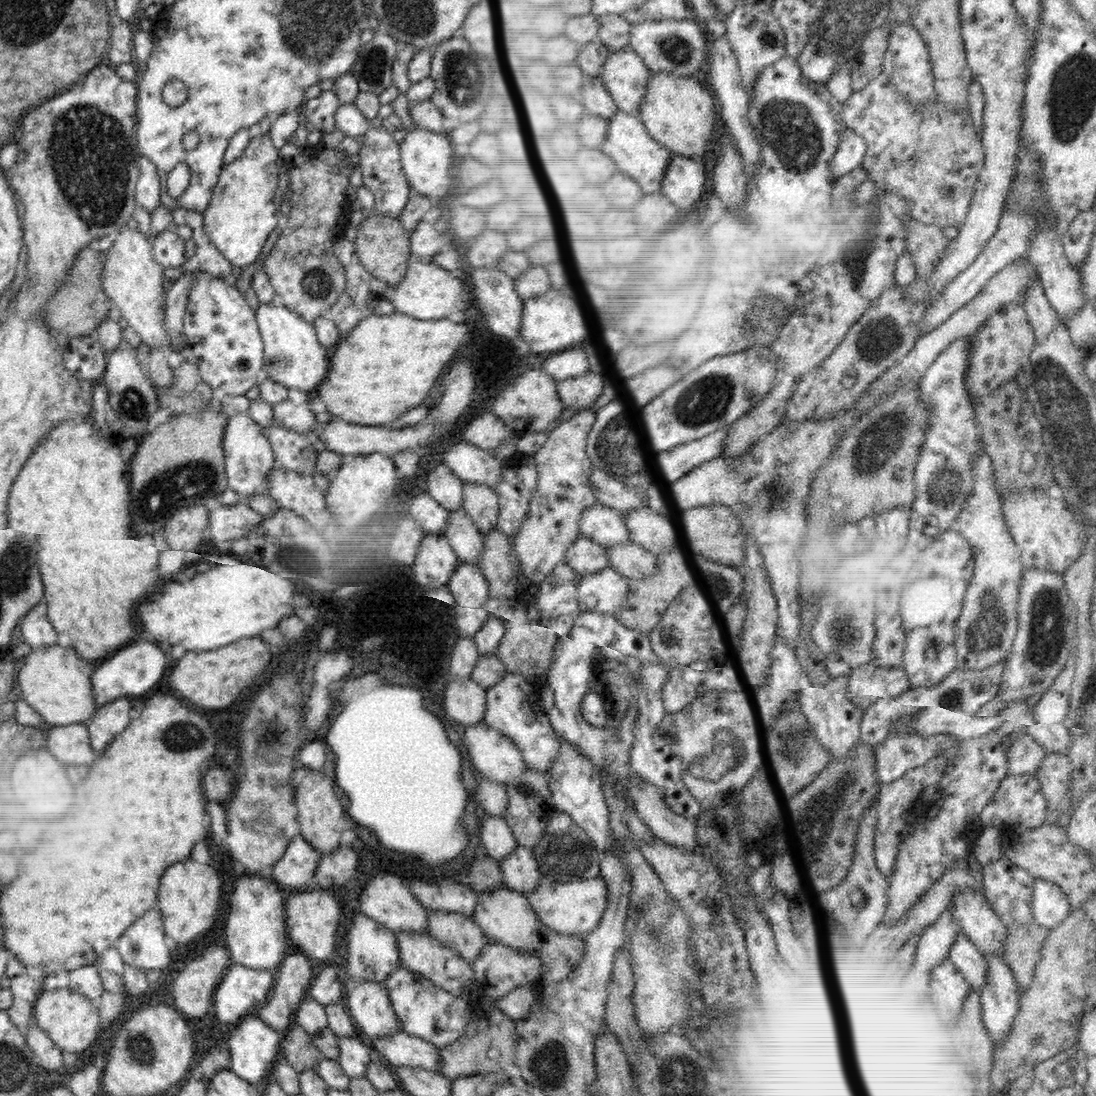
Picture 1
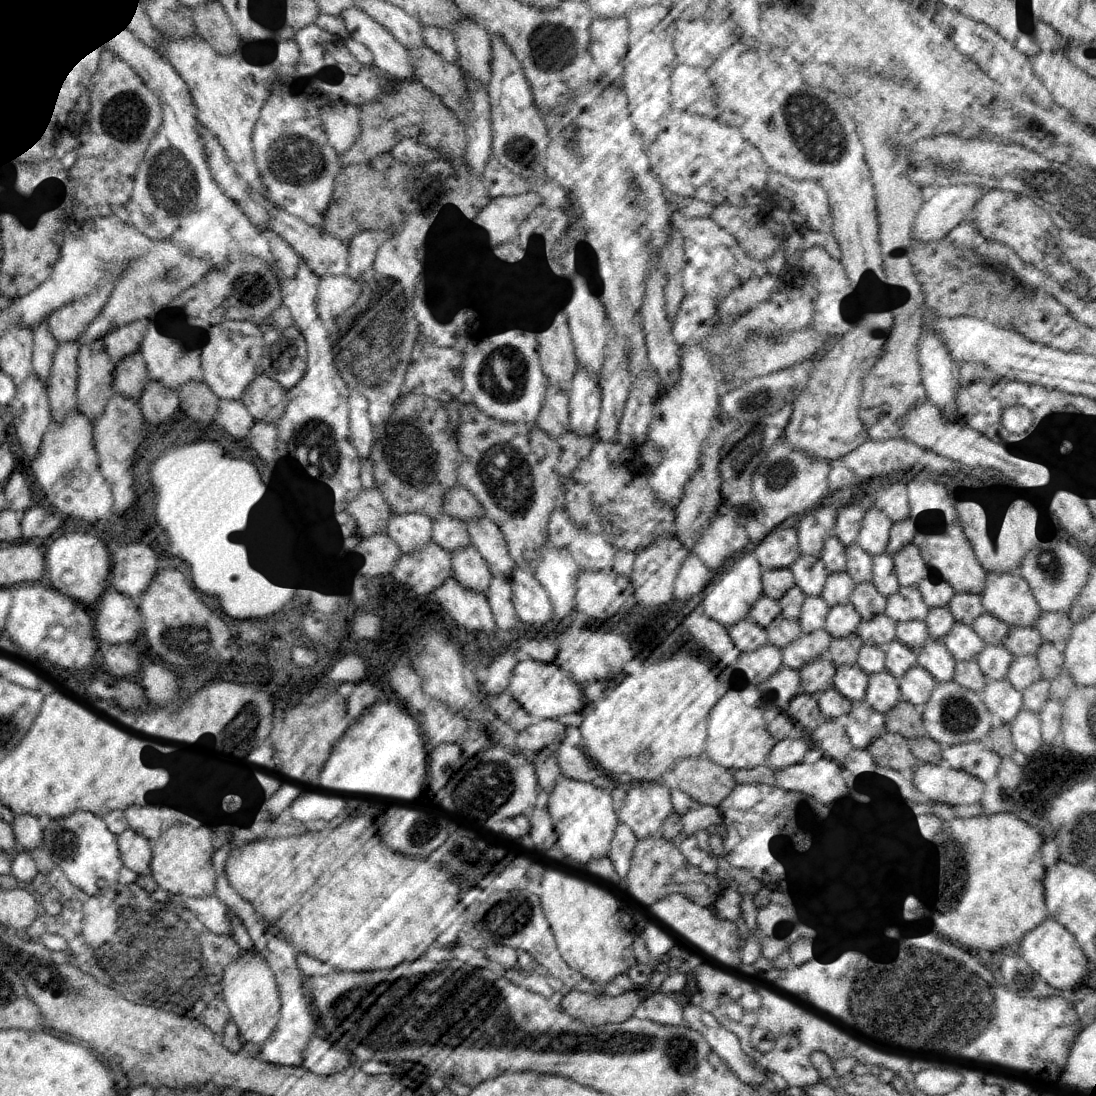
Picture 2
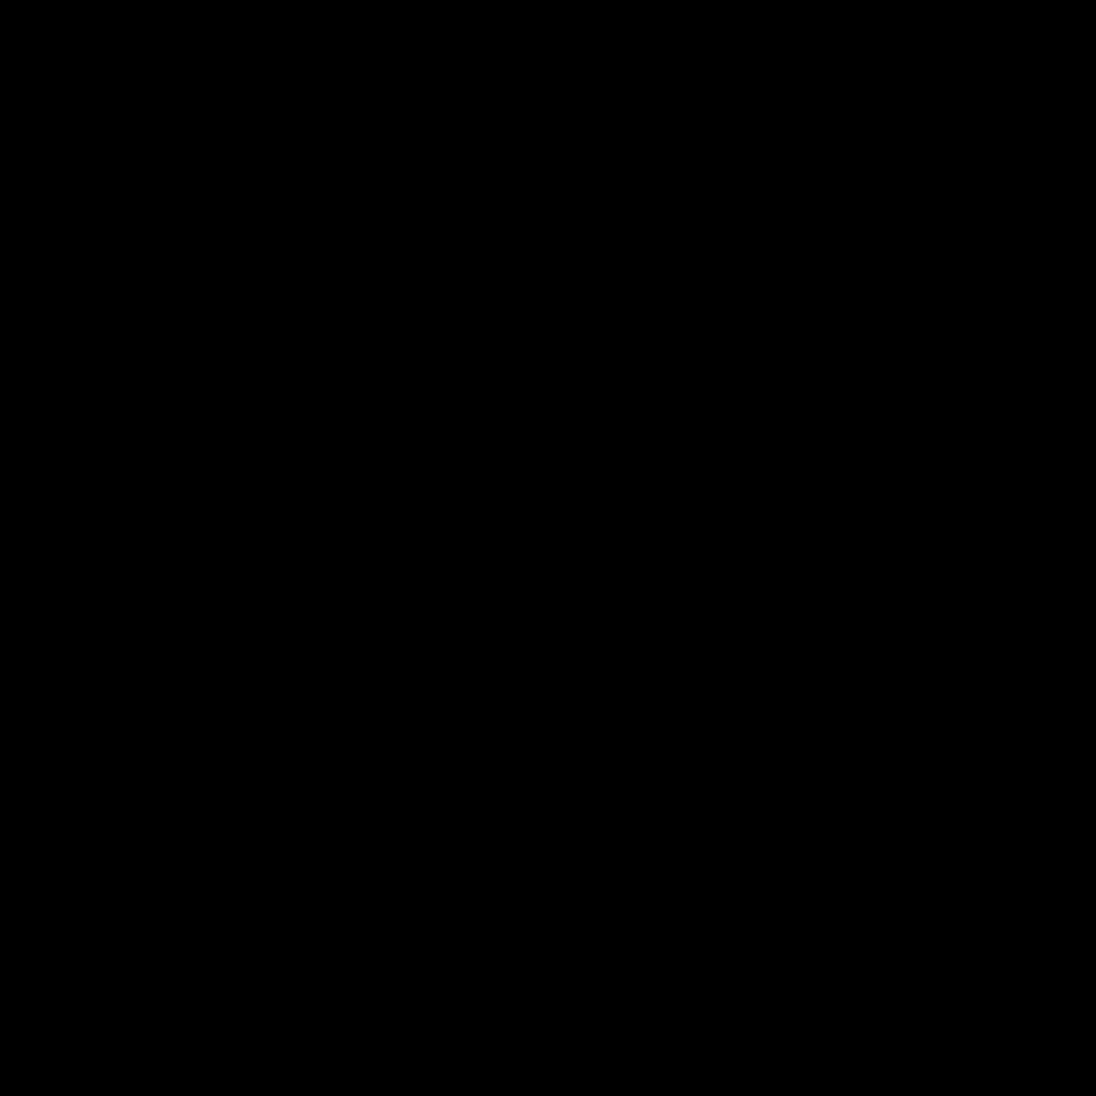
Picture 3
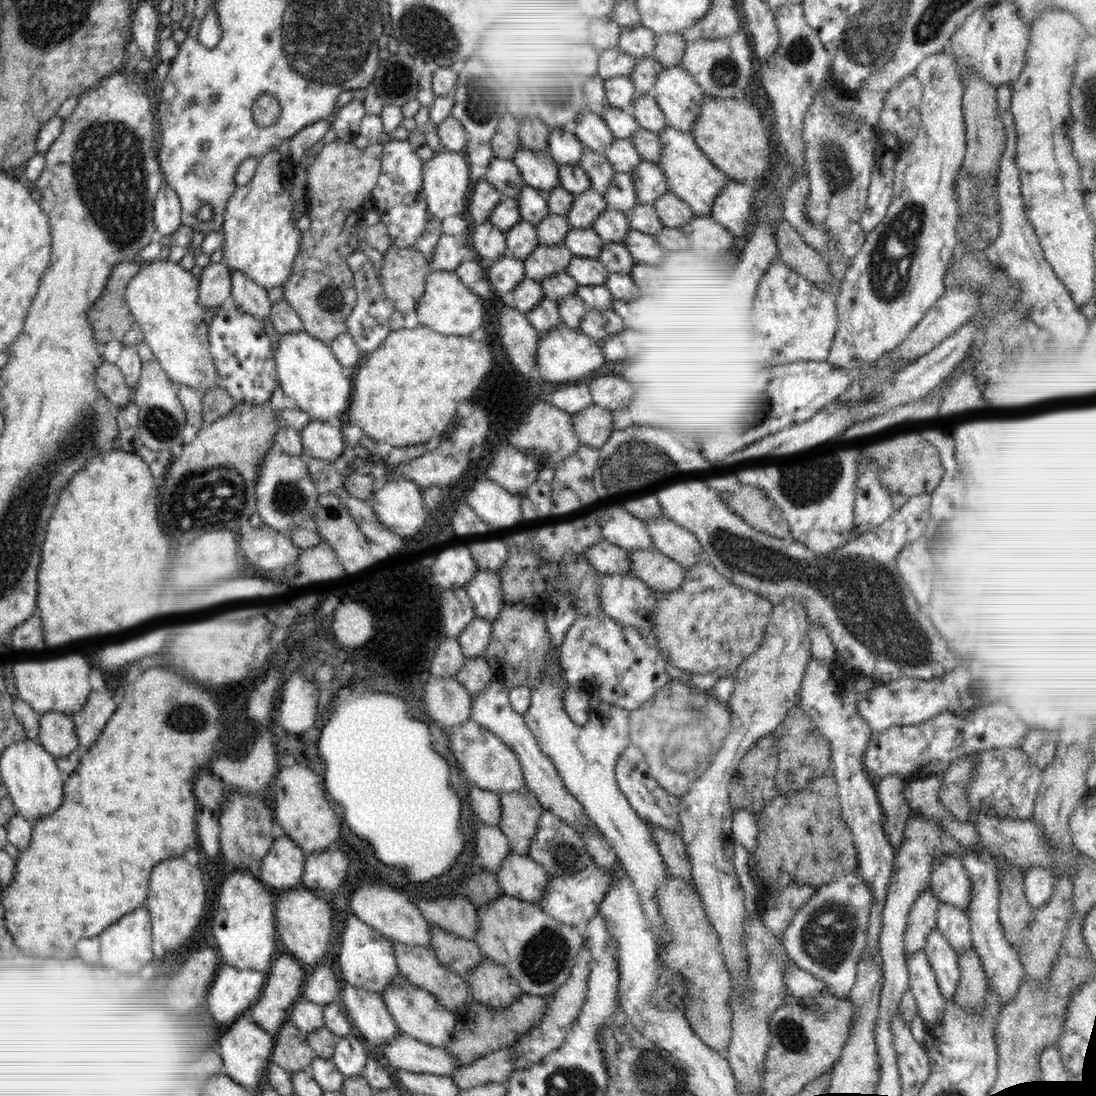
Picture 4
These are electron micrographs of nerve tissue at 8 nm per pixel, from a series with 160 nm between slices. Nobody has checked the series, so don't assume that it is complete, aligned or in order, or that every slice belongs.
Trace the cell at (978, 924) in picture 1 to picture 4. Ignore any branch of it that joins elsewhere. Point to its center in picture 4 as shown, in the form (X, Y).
(950, 883)

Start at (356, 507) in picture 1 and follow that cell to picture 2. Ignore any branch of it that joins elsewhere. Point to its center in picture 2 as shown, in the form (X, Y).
(545, 690)

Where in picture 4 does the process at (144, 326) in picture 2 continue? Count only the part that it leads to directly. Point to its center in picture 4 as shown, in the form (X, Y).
(492, 986)

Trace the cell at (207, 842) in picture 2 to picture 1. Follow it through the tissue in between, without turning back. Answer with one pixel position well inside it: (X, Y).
(51, 683)

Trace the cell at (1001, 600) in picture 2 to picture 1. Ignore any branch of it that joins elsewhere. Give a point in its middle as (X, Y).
(627, 77)

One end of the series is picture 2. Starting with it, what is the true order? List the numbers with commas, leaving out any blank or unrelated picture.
2, 4, 1

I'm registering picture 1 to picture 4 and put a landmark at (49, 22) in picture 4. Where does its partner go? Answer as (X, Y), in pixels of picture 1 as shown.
(35, 17)

